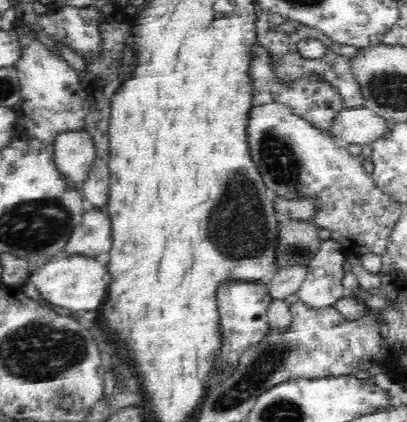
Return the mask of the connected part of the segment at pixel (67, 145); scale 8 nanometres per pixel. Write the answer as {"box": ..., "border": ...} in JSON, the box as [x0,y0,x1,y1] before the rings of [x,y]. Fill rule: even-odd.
{"box":[53,126,97,188],"border":[[[87,126],[67,131],[59,135],[53,145],[60,170],[81,188],[97,159],[97,141],[93,140],[93,133],[87,131]]]}

